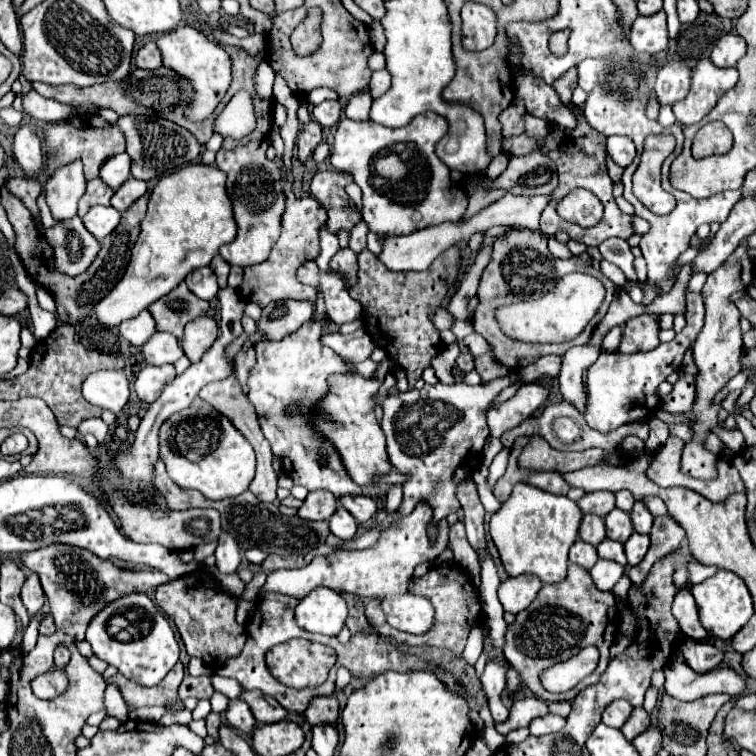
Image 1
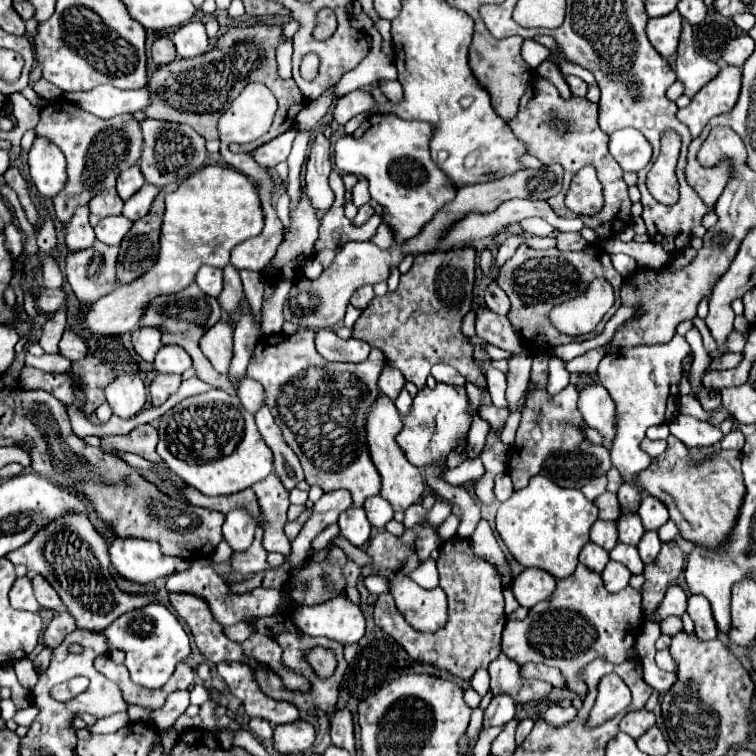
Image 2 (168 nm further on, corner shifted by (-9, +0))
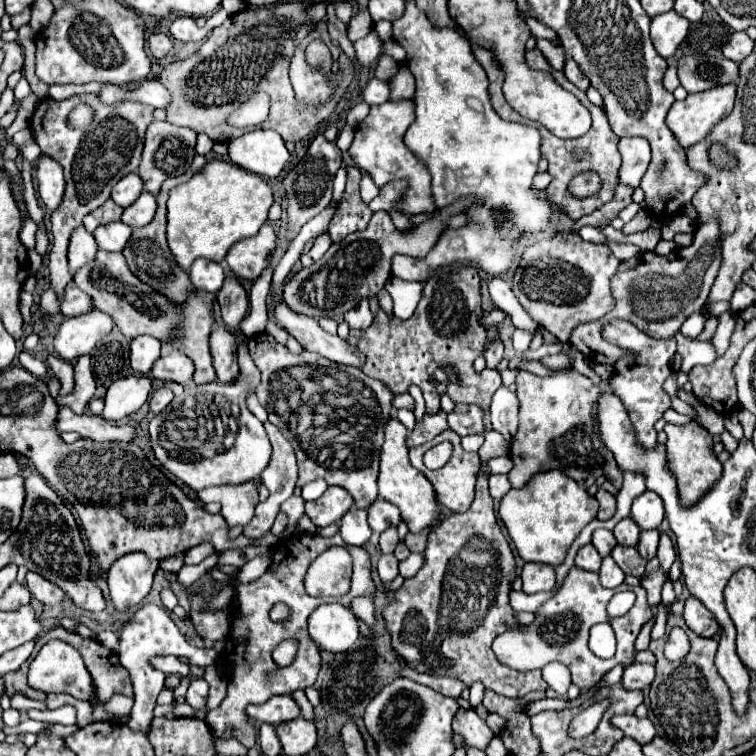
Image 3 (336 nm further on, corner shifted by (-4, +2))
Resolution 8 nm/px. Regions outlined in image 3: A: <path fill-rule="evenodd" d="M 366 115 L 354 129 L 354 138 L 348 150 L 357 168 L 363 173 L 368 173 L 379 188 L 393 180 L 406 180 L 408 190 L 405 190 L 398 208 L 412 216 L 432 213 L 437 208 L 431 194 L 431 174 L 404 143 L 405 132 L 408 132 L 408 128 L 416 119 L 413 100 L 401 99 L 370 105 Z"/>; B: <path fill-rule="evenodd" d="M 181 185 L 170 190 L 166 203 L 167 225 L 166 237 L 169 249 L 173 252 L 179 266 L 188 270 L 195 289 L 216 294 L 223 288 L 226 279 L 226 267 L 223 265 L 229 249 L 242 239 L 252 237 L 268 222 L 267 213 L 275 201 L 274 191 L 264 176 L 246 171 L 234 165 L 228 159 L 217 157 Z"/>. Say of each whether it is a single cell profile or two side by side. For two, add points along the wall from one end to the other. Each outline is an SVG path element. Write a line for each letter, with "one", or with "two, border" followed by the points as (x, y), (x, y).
A: one
B: two, border (222, 264), (207, 258), (198, 257), (188, 270)

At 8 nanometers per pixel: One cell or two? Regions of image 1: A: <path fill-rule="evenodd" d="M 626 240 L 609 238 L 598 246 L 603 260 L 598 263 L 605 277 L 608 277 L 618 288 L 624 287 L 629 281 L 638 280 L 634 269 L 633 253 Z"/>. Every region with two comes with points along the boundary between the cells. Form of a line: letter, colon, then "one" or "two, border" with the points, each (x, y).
A: two, border (603, 259), (613, 262), (628, 278)

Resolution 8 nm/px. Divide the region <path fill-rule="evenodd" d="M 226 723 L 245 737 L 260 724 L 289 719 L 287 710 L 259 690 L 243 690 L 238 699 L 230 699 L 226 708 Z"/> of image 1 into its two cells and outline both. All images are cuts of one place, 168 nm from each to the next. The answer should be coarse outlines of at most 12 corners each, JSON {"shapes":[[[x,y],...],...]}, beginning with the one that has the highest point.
{"shapes":[[[243,690],[239,700],[249,705],[259,725],[290,717],[277,701],[259,690]],[[229,700],[226,723],[245,737],[259,725],[249,705]]]}

